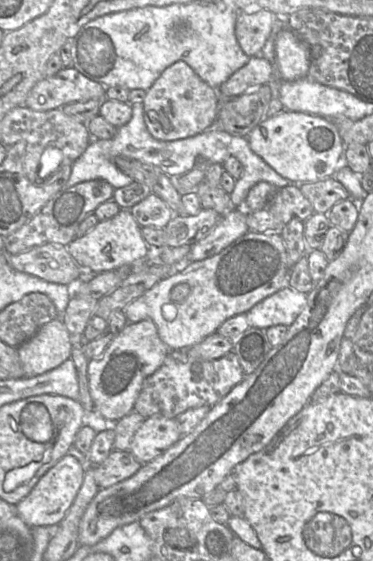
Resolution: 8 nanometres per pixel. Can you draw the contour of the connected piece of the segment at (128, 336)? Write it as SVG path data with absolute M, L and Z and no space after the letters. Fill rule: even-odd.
M152 320L128 322L99 358L89 360L89 388L95 409L108 422L117 422L134 411L144 380L162 365L169 353Z

